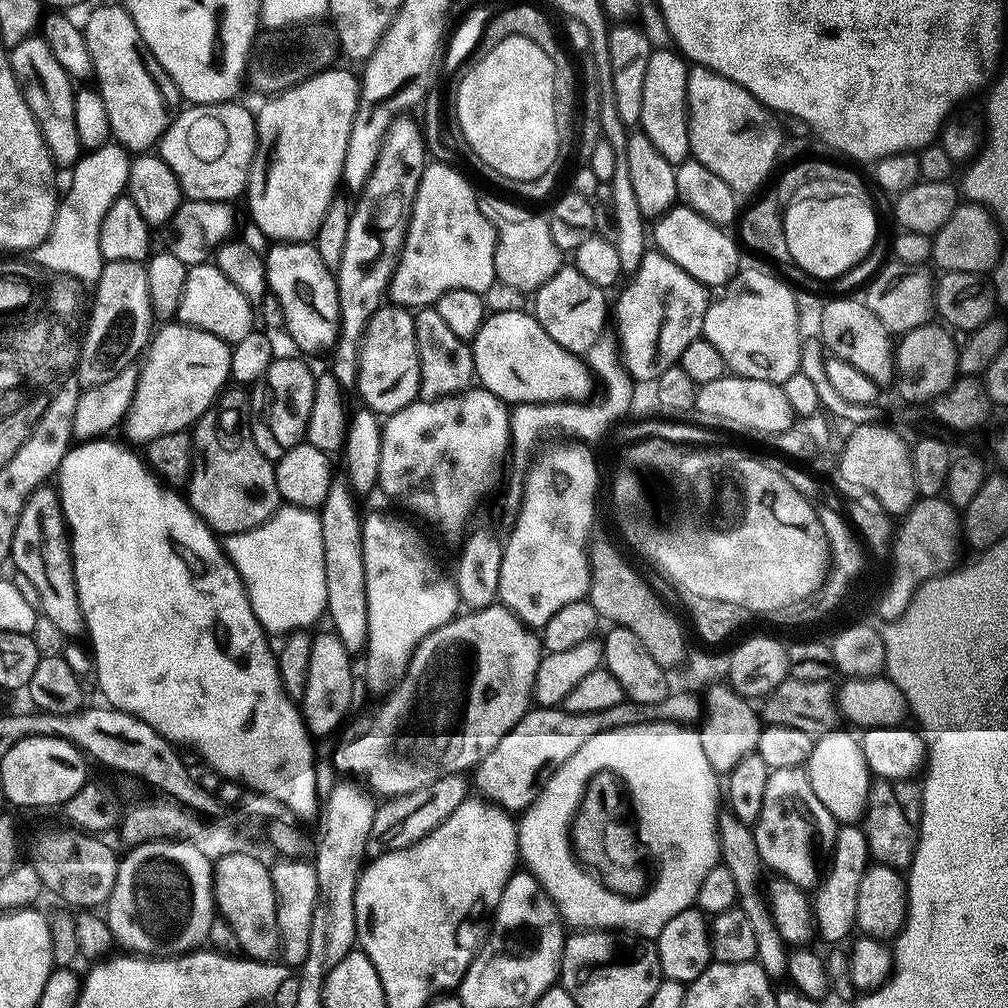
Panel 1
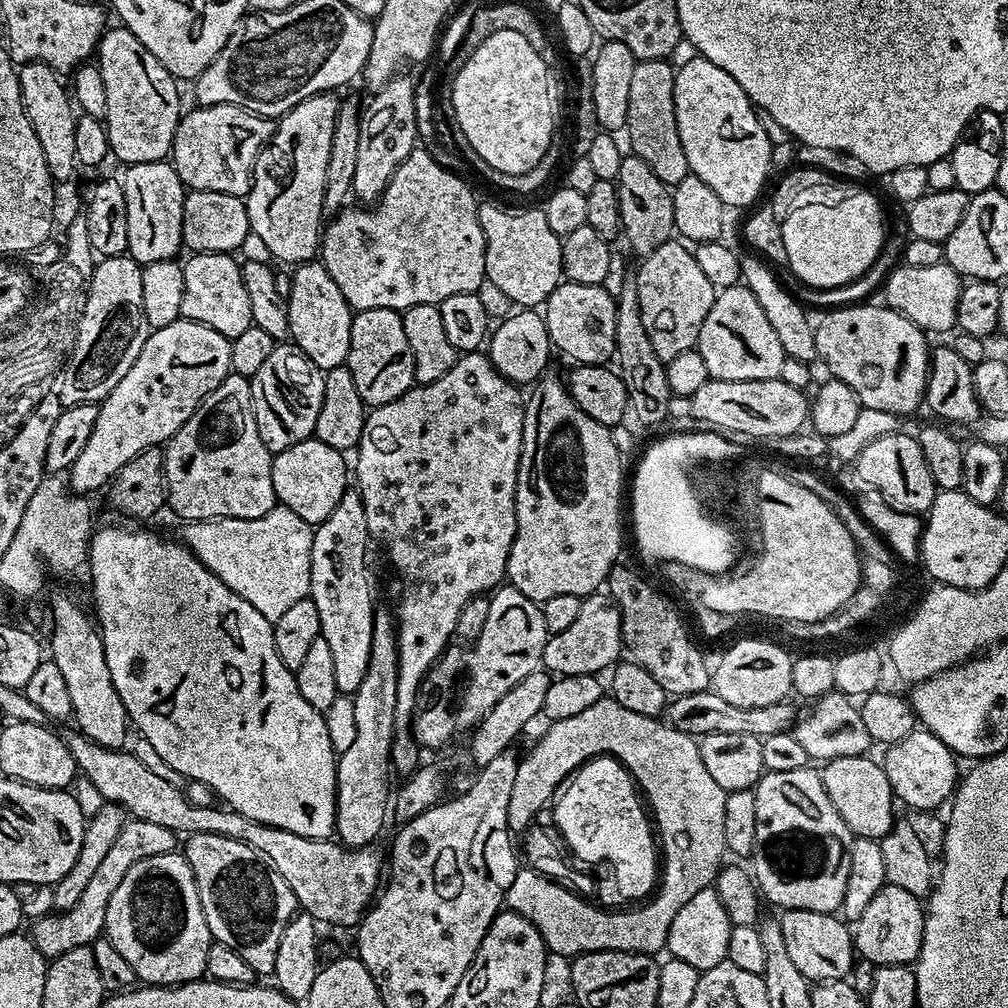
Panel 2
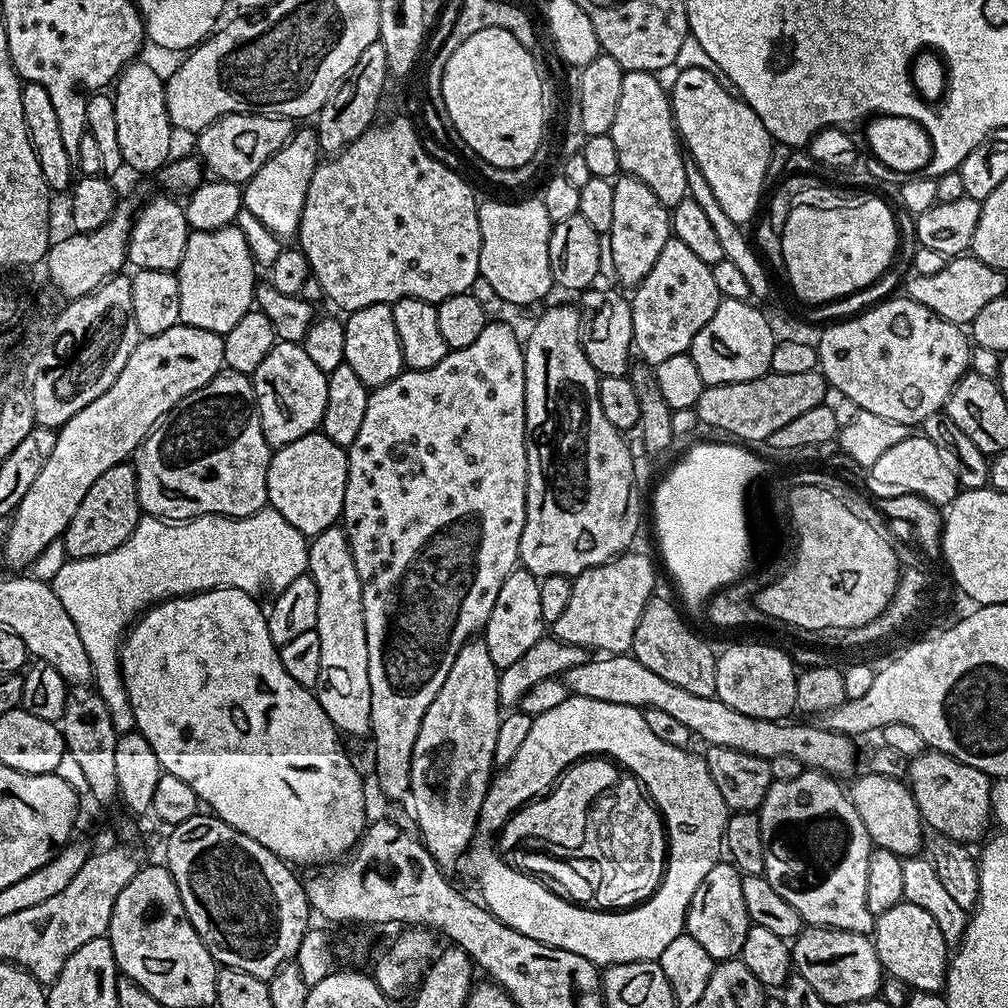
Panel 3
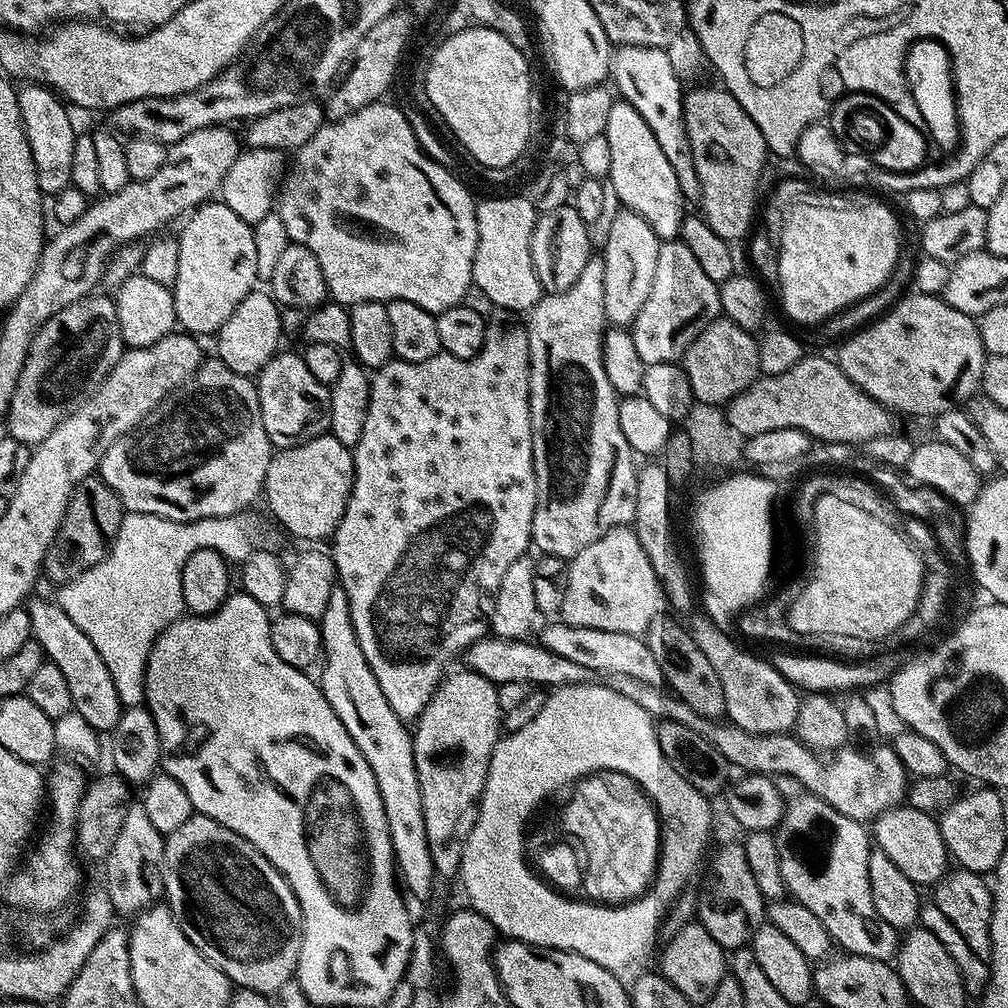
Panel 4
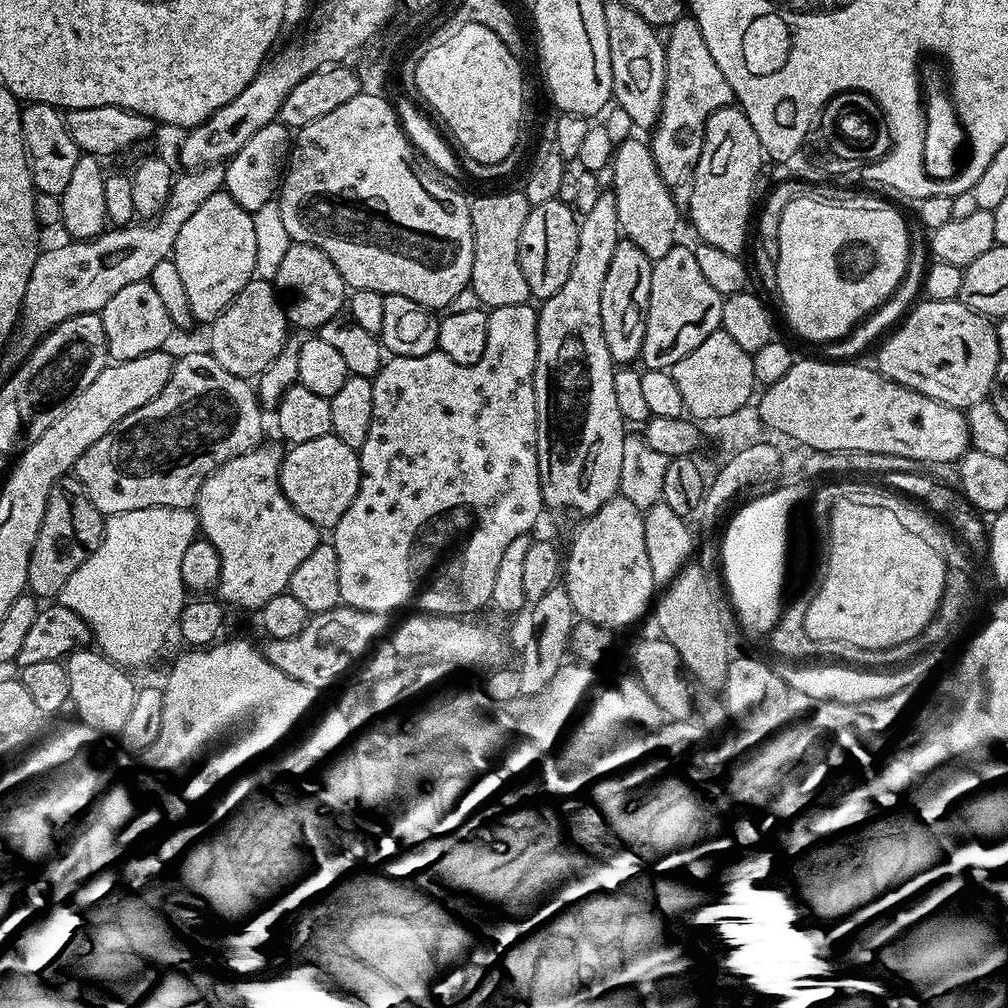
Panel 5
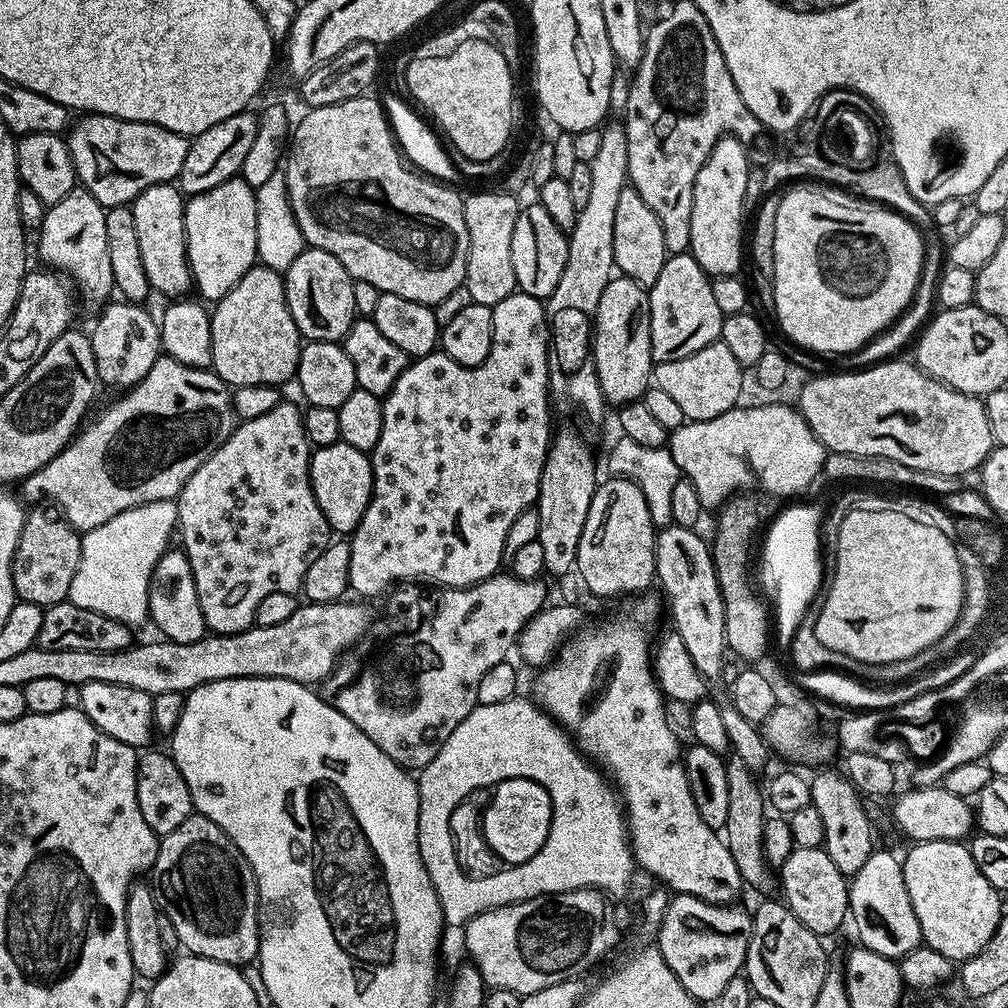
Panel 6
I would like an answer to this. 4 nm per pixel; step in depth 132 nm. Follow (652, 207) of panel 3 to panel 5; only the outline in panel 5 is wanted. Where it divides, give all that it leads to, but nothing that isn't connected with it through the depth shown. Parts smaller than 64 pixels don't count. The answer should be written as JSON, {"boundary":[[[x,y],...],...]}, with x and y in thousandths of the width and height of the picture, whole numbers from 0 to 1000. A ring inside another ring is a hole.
{"boundary":[[[616,237],[609,248],[605,268],[601,268],[601,281],[597,283],[597,331],[601,331],[601,343],[612,362],[623,363],[635,357],[637,339],[641,335],[647,263],[648,259],[637,252],[633,244]]]}

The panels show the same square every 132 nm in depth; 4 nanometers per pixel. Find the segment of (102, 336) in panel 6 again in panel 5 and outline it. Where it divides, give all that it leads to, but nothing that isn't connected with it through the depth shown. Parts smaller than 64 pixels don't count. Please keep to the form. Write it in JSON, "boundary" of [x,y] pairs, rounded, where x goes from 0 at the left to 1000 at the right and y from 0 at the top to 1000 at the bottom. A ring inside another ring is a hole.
{"boundary":[[[146,278],[129,280],[129,284],[121,284],[109,300],[100,308],[101,327],[105,327],[107,336],[107,352],[112,358],[141,355],[141,351],[158,349],[164,344],[167,332],[173,329],[169,319],[169,312],[165,312],[165,304],[159,299],[153,284]]]}

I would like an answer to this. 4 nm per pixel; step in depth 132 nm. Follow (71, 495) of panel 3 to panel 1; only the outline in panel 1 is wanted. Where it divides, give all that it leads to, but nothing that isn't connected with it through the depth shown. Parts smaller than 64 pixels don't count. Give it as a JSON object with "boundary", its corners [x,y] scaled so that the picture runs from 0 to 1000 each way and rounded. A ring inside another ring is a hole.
{"boundary":[[[178,319],[160,320],[138,362],[135,390],[123,415],[121,429],[132,437],[132,441],[146,442],[161,431],[189,426],[227,380],[229,354],[228,342],[204,327]]]}

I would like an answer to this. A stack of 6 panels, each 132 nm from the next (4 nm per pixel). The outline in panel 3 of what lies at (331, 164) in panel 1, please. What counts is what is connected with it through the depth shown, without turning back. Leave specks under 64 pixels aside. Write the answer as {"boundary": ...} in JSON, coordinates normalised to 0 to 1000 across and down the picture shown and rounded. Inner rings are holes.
{"boundary":[[[309,126],[295,128],[272,154],[266,158],[256,172],[241,186],[241,205],[252,212],[265,227],[277,237],[293,235],[298,226],[300,204],[303,203],[304,188],[317,157],[313,129]]]}

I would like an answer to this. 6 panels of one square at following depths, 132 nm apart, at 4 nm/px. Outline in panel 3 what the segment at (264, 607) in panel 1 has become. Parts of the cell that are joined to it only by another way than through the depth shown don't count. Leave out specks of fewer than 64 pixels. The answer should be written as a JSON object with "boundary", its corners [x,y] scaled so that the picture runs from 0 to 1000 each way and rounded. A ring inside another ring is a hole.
{"boundary":[[[264,502],[259,508],[237,514],[232,512],[193,512],[192,515],[182,518],[168,518],[160,516],[158,512],[143,510],[140,511],[139,517],[133,522],[129,534],[125,534],[125,538],[121,538],[121,542],[109,546],[109,550],[97,550],[93,554],[81,554],[80,556],[67,554],[50,578],[54,589],[58,589],[58,597],[62,597],[62,601],[65,601],[65,609],[69,609],[69,613],[73,613],[73,621],[77,621],[77,629],[81,632],[81,639],[85,641],[85,647],[89,649],[93,686],[96,690],[101,692],[101,696],[105,696],[105,704],[109,704],[109,716],[113,716],[113,724],[118,728],[132,725],[135,720],[133,704],[129,700],[129,692],[123,680],[123,671],[119,667],[119,641],[127,624],[131,622],[136,612],[146,607],[152,599],[159,598],[160,595],[170,595],[173,591],[188,591],[196,587],[206,587],[210,583],[235,583],[241,587],[258,589],[258,586],[267,579],[271,588],[279,587],[281,583],[288,581],[288,577],[292,577],[292,573],[305,568],[306,542],[307,537],[300,529],[292,526],[292,522],[288,522],[288,518],[284,518],[284,514],[280,514],[280,510],[276,510],[270,503]]]}

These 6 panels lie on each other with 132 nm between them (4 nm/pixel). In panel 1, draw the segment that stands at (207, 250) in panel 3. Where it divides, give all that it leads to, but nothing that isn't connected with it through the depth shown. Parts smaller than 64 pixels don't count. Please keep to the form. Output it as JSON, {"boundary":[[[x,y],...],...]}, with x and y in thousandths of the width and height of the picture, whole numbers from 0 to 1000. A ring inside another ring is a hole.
{"boundary":[[[203,260],[188,265],[185,272],[185,284],[181,288],[181,300],[177,304],[174,316],[189,325],[199,325],[216,335],[220,335],[228,343],[240,339],[244,331],[252,327],[252,302],[216,268],[213,261]]]}

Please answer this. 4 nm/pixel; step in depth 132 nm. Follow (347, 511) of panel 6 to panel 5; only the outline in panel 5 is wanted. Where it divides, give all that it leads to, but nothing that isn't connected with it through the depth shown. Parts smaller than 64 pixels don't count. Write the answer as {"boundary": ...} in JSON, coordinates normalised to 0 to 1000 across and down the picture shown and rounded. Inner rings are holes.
{"boundary":[[[326,431],[319,435],[312,435],[308,438],[291,440],[285,446],[287,448],[283,447],[278,457],[276,473],[278,485],[282,487],[284,494],[292,502],[292,506],[296,506],[296,510],[300,510],[300,514],[308,514],[308,518],[312,518],[318,526],[332,524],[333,519],[339,514],[339,510],[343,510],[347,498],[351,498],[351,494],[355,490],[357,453],[354,445],[343,442],[343,438]]]}

